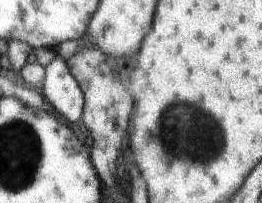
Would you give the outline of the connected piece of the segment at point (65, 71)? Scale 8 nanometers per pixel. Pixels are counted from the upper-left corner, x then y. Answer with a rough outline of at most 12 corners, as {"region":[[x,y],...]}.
{"region":[[57,54],[41,87],[49,104],[70,123],[79,121],[84,96]]}

